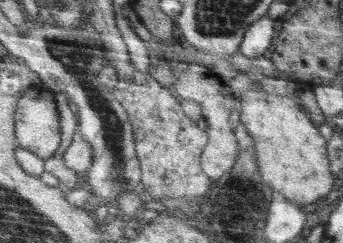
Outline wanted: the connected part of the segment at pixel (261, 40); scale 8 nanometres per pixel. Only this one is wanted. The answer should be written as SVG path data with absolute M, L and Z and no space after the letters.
M260 18L250 25L242 38L239 52L248 58L259 57L268 54L273 47L273 40L277 35L277 21L267 18Z

